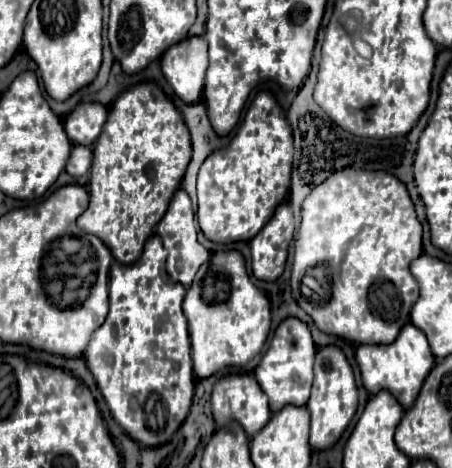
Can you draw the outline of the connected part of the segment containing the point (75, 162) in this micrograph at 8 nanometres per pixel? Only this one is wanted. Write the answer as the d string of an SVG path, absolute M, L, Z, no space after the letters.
M75 144L73 150L71 150L71 156L67 160L67 172L71 176L83 176L89 168L91 168L91 160L93 160L93 152L89 146L81 146L81 144Z

